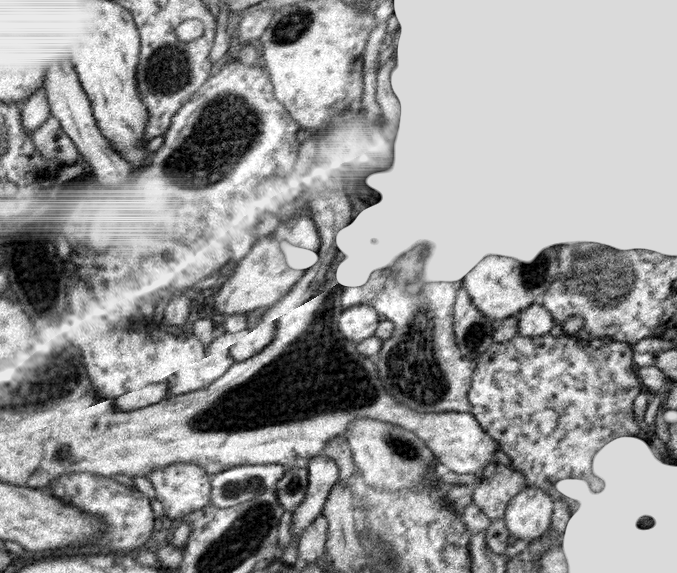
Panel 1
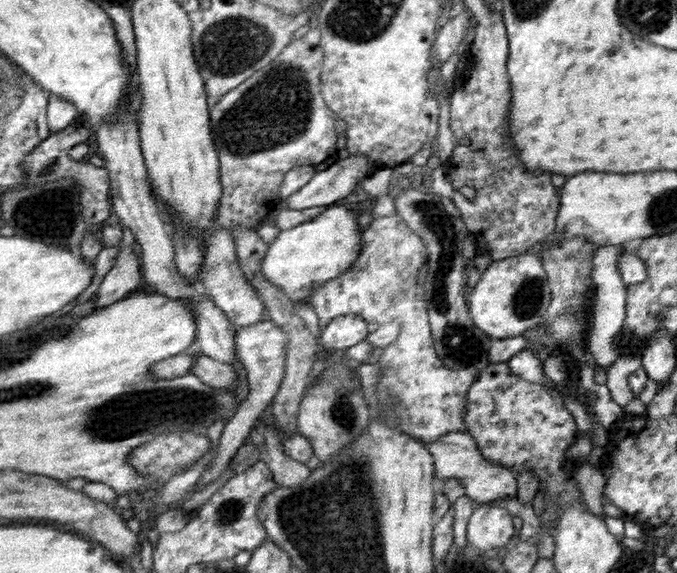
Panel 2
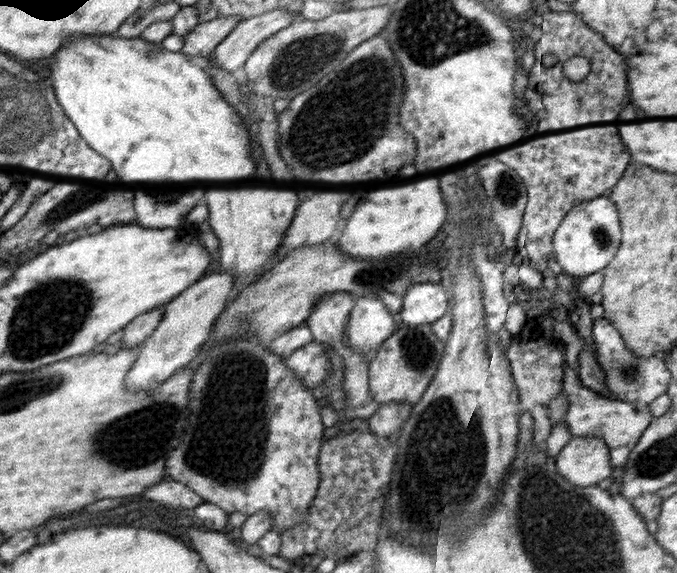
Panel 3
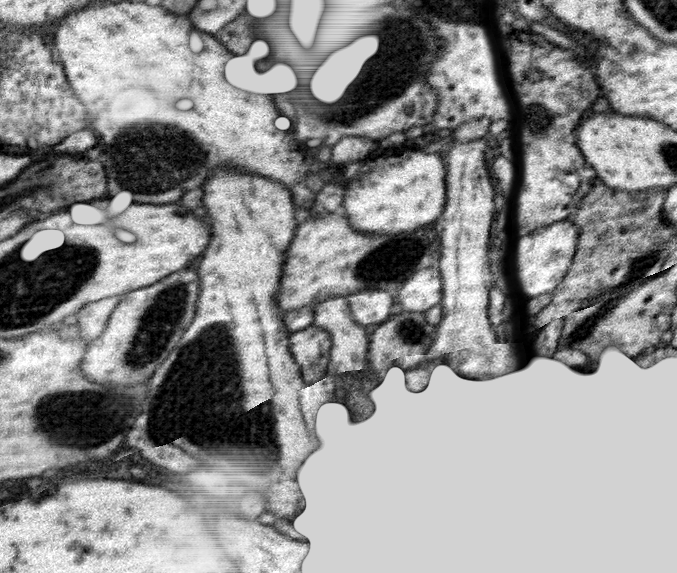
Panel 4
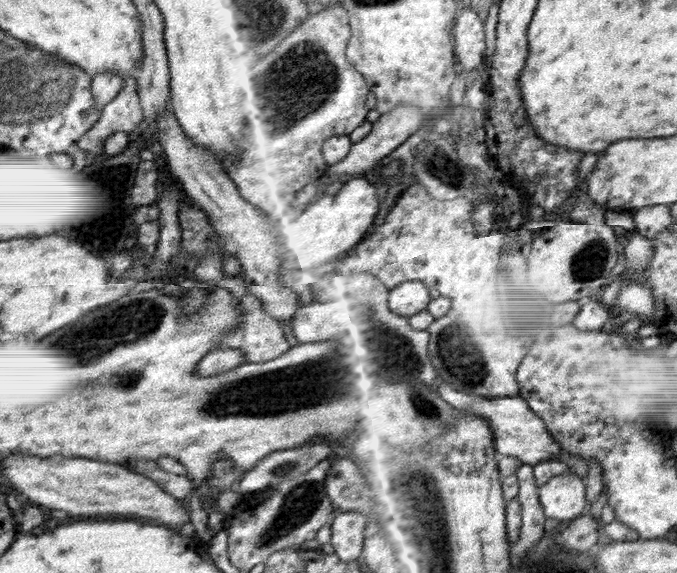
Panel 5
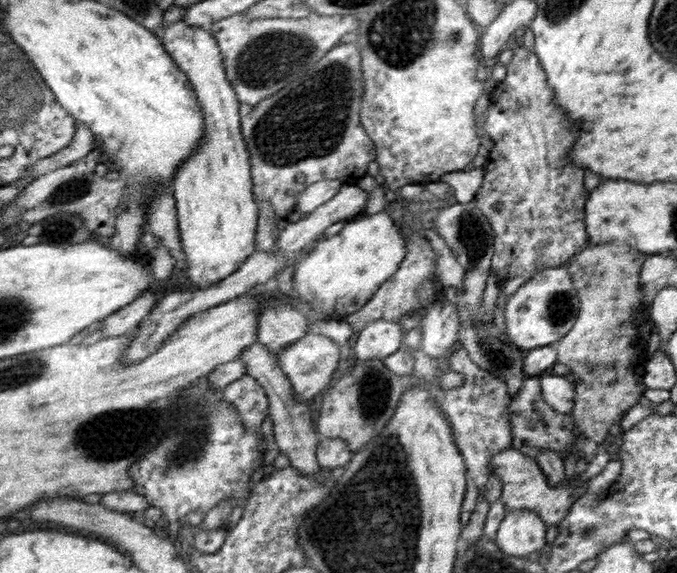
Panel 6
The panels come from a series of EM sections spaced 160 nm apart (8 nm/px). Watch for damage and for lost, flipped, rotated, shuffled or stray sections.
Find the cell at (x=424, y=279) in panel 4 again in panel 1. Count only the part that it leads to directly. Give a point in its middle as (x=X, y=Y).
(x=359, y=323)

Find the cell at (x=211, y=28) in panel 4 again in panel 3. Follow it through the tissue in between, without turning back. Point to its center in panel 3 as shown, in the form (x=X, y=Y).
(x=232, y=53)

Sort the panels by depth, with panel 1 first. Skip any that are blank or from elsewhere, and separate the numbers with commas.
1, 5, 2, 6, 3, 4

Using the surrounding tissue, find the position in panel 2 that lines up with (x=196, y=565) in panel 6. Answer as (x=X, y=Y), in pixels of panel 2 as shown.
(x=169, y=550)

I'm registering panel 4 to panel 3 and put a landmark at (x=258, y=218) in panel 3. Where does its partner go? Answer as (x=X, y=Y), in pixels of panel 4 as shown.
(x=248, y=209)

